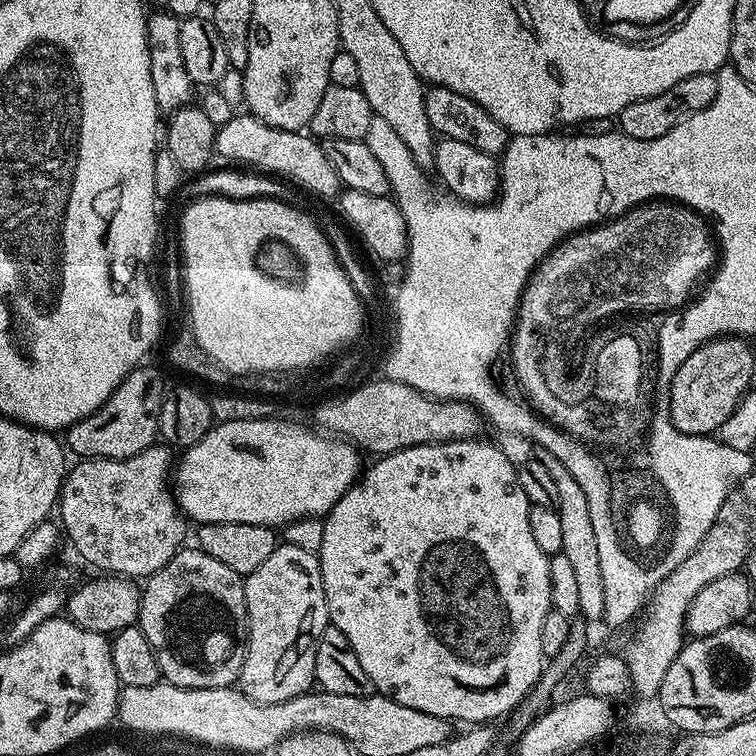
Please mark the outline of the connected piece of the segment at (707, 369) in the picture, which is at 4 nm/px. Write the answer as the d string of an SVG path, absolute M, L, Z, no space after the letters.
M716 337L699 347L698 350L692 351L678 368L671 382L669 410L671 420L680 432L698 436L713 435L737 409L751 389L749 386L754 374L754 354L747 344L749 343L743 337Z

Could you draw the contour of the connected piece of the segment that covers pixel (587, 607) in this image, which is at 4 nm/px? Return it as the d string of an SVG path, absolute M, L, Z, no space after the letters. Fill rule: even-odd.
M543 451L539 457L550 476L554 479L554 486L558 491L558 504L556 505L561 519L562 546L561 555L569 559L574 574L577 575L577 587L580 612L585 621L599 623L605 612L605 586L602 585L601 566L599 565L598 542L595 541L594 526L590 519L590 510L586 501L586 494L570 475L570 470L562 465L558 458Z

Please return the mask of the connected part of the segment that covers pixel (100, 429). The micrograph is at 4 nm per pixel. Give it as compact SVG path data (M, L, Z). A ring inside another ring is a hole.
M144 367L133 368L131 374L116 387L114 394L110 394L110 398L106 398L106 402L102 406L98 406L98 410L94 410L94 414L82 418L78 423L67 429L67 447L71 451L73 448L77 452L75 454L77 457L94 460L101 460L102 458L125 460L134 454L142 454L142 450L146 450L151 444L157 443L160 431L160 411L166 395L166 387L164 388L164 380L160 377L158 369Z

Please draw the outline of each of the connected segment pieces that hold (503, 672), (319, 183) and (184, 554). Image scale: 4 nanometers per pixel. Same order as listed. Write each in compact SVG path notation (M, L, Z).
M484 438L419 444L373 461L369 468L367 465L363 469L358 482L352 484L323 517L322 546L318 555L331 627L346 634L350 646L354 646L358 663L366 670L366 678L370 678L379 695L402 706L410 706L410 710L422 710L422 714L434 714L449 722L496 722L499 716L507 717L540 681L546 663L542 650L542 622L546 622L546 614L553 611L550 557L538 542L534 542L534 533L530 530L530 505L526 490L520 485L517 465L512 465L511 458L502 449L487 444Z
M251 114L233 115L230 122L219 125L216 130L216 152L228 160L237 160L237 165L253 164L253 169L264 174L293 184L298 189L304 189L313 197L339 197L342 185L334 166L330 166L330 158L326 158L323 143L303 131L291 132L278 130L274 126L266 126Z
M198 546L181 547L180 551L153 576L147 577L140 594L138 626L158 658L160 675L179 688L226 688L235 685L248 649L248 607L244 597L244 577L230 566L210 558Z

